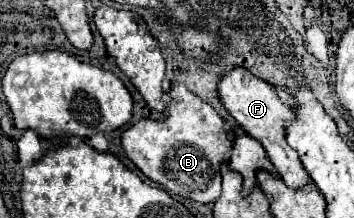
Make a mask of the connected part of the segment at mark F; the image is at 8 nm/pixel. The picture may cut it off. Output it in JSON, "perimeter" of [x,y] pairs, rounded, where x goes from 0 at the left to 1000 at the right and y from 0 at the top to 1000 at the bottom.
{"perimeter":[[[667,307],[627,353],[627,372],[616,381],[616,427],[621,427],[633,491],[672,555],[672,573],[751,683],[757,729],[768,739],[768,757],[780,766],[780,784],[791,794],[802,839],[825,867],[853,867],[859,849],[870,849],[876,812],[859,784],[842,702],[808,656],[808,583],[819,555],[836,546],[831,509],[791,463],[791,445],[774,427],[774,408],[751,372],[701,335],[701,317]]]}

